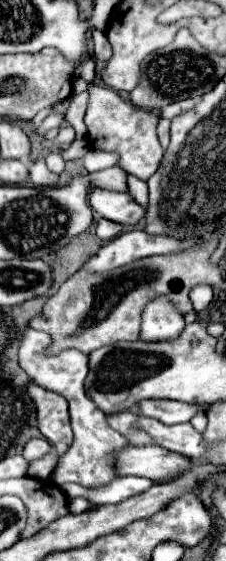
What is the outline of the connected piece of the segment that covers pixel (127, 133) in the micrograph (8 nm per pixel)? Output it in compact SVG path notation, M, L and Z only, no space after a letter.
M91 83L87 91L89 91L89 105L85 115L85 125L87 125L87 141L91 149L117 153L119 167L123 171L147 181L157 171L163 159L163 147L159 145L155 133L159 117L153 111L145 111L123 101L119 93L109 87L99 87Z

